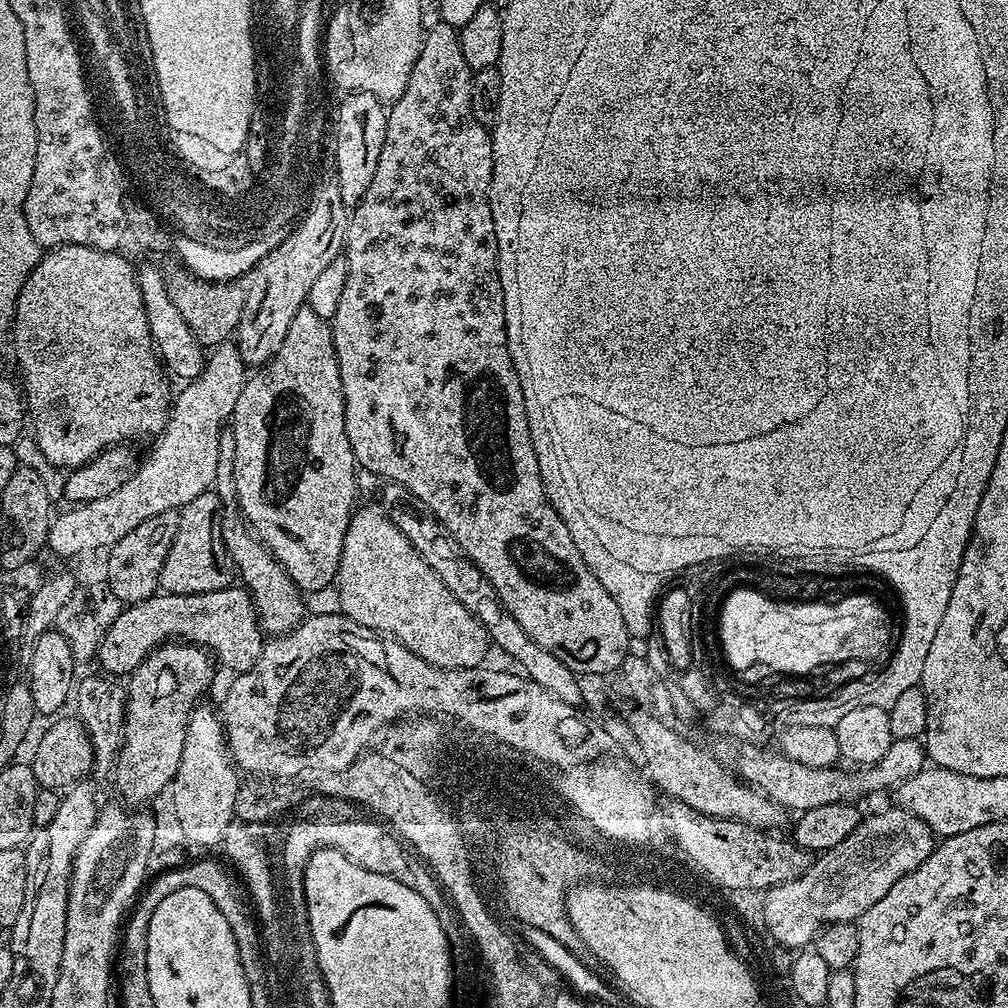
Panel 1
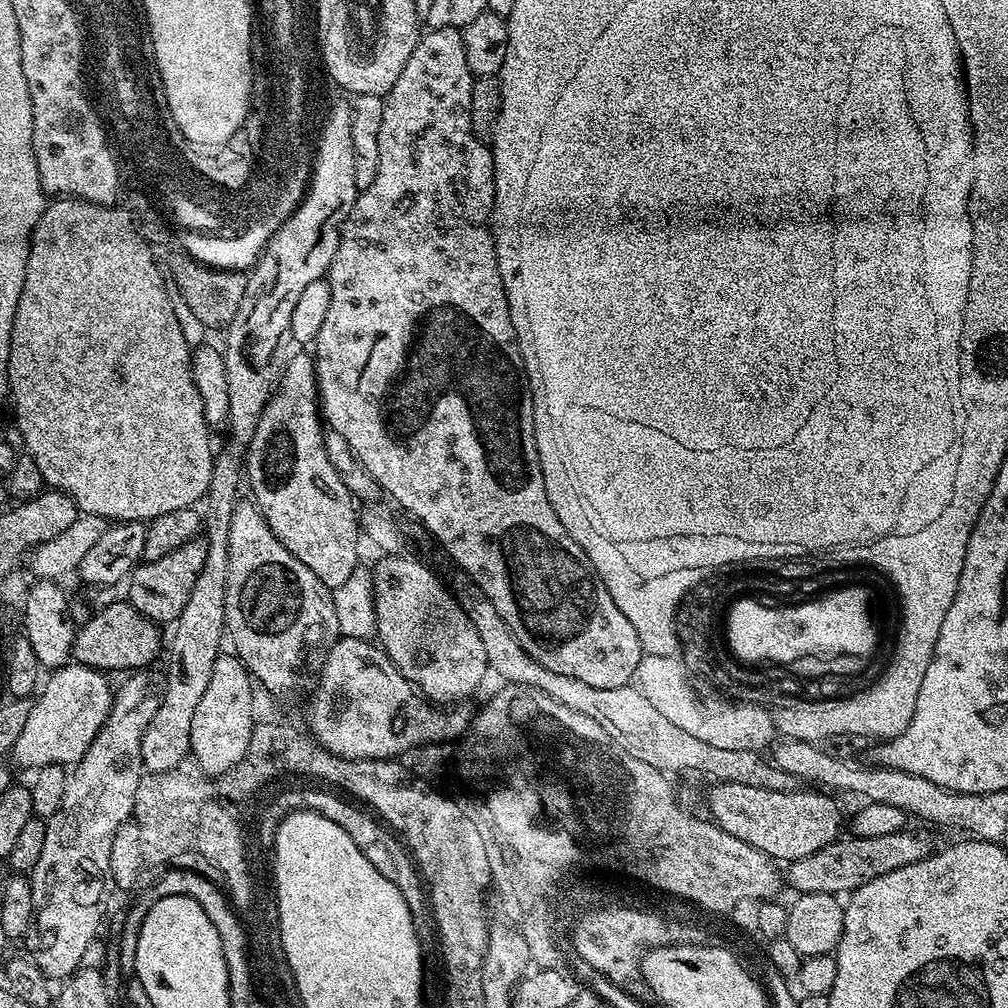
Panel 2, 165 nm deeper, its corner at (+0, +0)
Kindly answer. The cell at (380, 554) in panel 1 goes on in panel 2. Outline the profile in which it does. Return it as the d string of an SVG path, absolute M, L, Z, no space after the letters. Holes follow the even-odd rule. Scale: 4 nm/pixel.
M381 555L376 568L371 569L379 647L384 649L384 653L394 662L398 671L410 683L416 685L421 697L440 706L464 702L464 699L483 682L484 675L489 675L490 672L482 638L478 638L478 630L470 626L470 618L466 618L462 606L458 606L445 581L443 584L430 569L424 568L422 561L411 560L404 555Z

